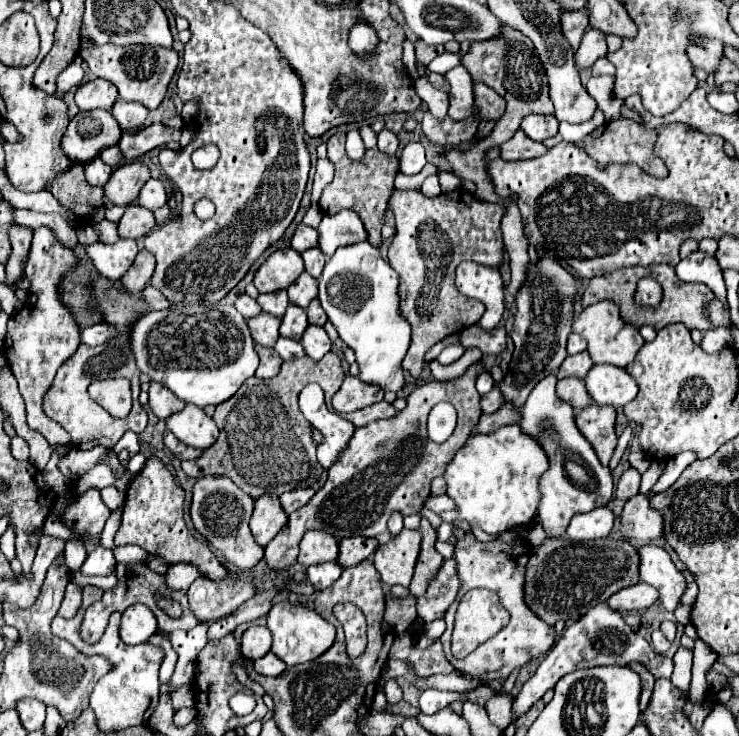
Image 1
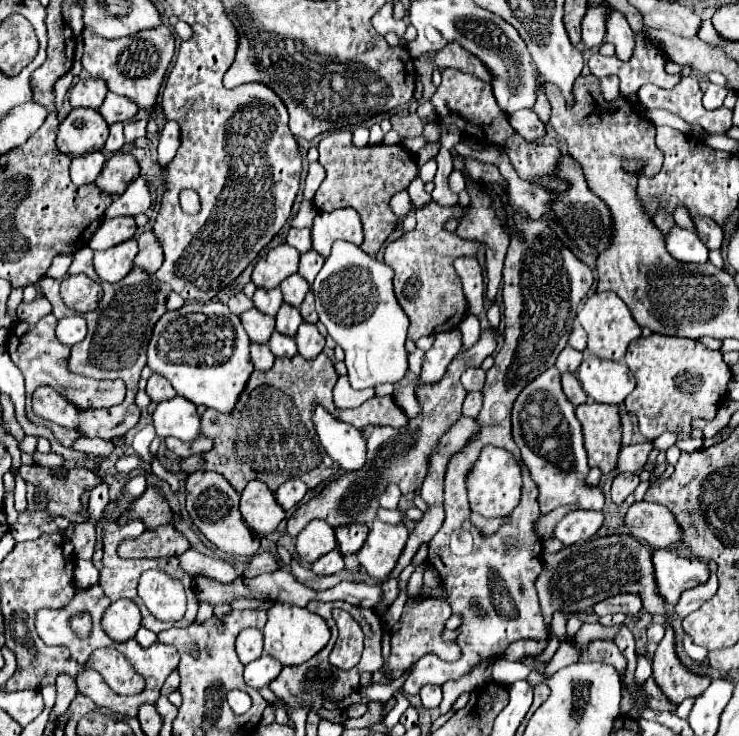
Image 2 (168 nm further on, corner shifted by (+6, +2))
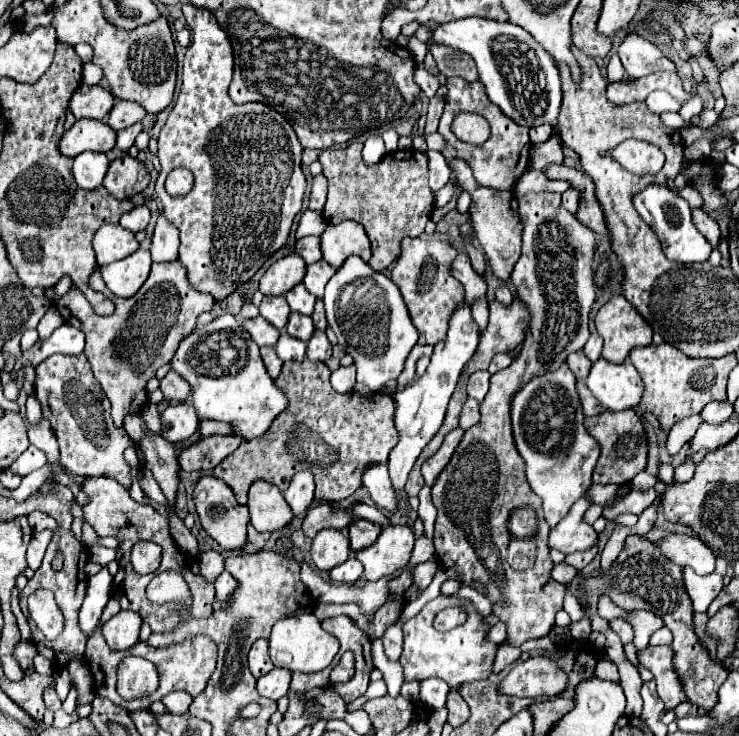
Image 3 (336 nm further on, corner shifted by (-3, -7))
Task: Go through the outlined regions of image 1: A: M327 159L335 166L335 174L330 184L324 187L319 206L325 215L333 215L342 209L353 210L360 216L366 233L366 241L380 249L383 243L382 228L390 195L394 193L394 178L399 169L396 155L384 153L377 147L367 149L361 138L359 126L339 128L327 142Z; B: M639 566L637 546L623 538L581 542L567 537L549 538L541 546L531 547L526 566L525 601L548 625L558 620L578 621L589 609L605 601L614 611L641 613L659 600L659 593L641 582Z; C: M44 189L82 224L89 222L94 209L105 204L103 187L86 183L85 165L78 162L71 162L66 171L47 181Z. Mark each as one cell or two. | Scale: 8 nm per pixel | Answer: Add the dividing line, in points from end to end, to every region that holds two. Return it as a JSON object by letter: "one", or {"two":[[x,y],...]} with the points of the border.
{"A":{"two":[[348,128],[344,142],[347,154],[353,159],[358,159],[367,149]]},"B":{"two":[[640,581],[633,585],[622,587],[606,601]]},"C":"one"}

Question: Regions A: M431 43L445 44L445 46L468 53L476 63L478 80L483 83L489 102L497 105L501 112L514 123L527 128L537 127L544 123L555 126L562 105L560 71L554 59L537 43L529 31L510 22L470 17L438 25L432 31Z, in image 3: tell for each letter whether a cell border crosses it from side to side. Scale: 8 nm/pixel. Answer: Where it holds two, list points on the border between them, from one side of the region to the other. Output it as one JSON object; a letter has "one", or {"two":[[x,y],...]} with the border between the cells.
{"A":"one"}

